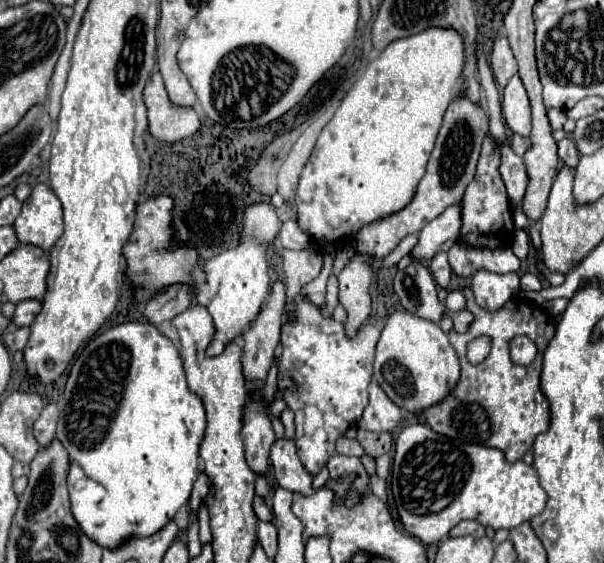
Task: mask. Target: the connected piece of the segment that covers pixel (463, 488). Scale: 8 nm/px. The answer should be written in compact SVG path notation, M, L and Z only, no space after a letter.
M424 423L408 425L396 439L392 493L404 529L426 545L440 543L450 533L450 529L464 519L474 519L492 529L514 529L516 525L522 525L524 521L530 521L542 513L548 499L546 491L538 483L534 467L526 465L524 461L508 463L500 449L490 449L484 445L460 443L452 447L448 437L428 429Z

